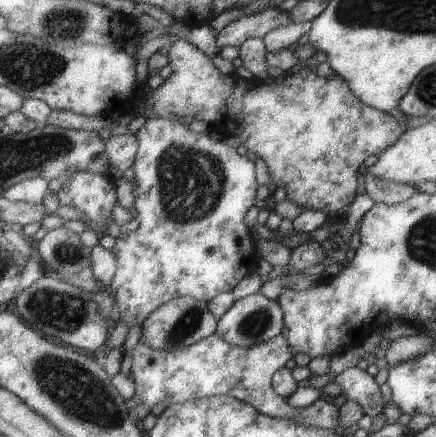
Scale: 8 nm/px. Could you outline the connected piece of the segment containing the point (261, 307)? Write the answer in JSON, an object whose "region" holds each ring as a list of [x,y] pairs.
{"region":[[[259,292],[244,299],[236,299],[235,304],[219,319],[215,332],[230,345],[254,347],[279,336],[283,329],[283,311],[279,303]]]}

